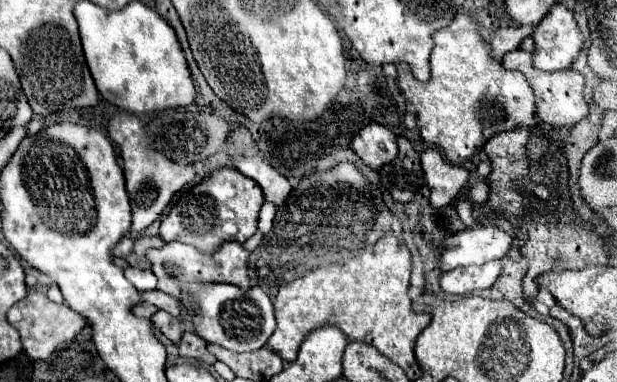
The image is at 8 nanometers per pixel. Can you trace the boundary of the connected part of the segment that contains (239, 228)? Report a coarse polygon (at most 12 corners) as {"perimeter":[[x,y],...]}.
{"perimeter":[[222,167],[180,193],[160,237],[214,253],[258,229],[252,179]]}

